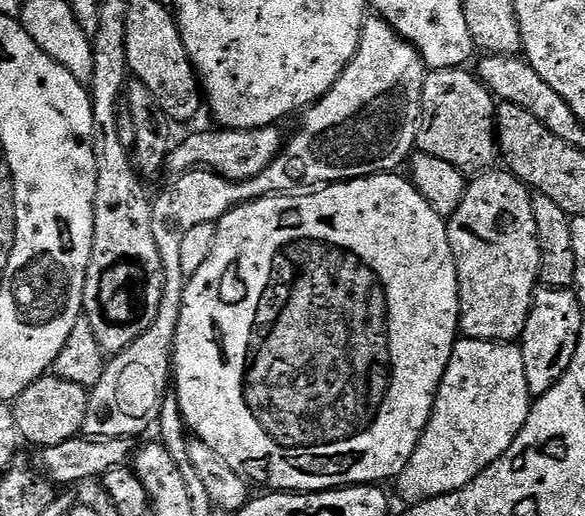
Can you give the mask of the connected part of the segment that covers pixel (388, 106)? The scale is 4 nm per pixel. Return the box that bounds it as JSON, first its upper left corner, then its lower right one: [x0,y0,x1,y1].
[82,18,428,438]

